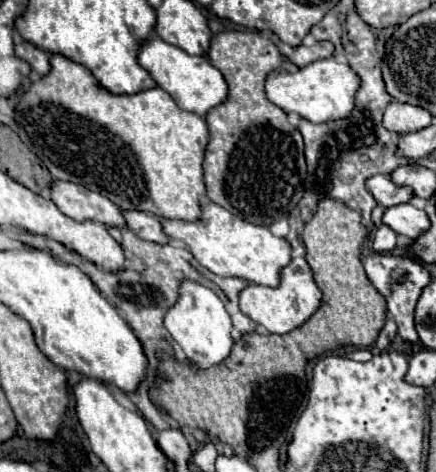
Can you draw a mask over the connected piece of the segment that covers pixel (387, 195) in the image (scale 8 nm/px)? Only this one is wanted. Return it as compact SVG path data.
M375 175L367 181L367 187L369 191L373 193L373 197L377 199L379 205L385 205L385 207L393 207L393 205L401 205L401 203L409 203L415 195L413 195L413 189L409 187L399 187L395 185L389 177L385 175Z

